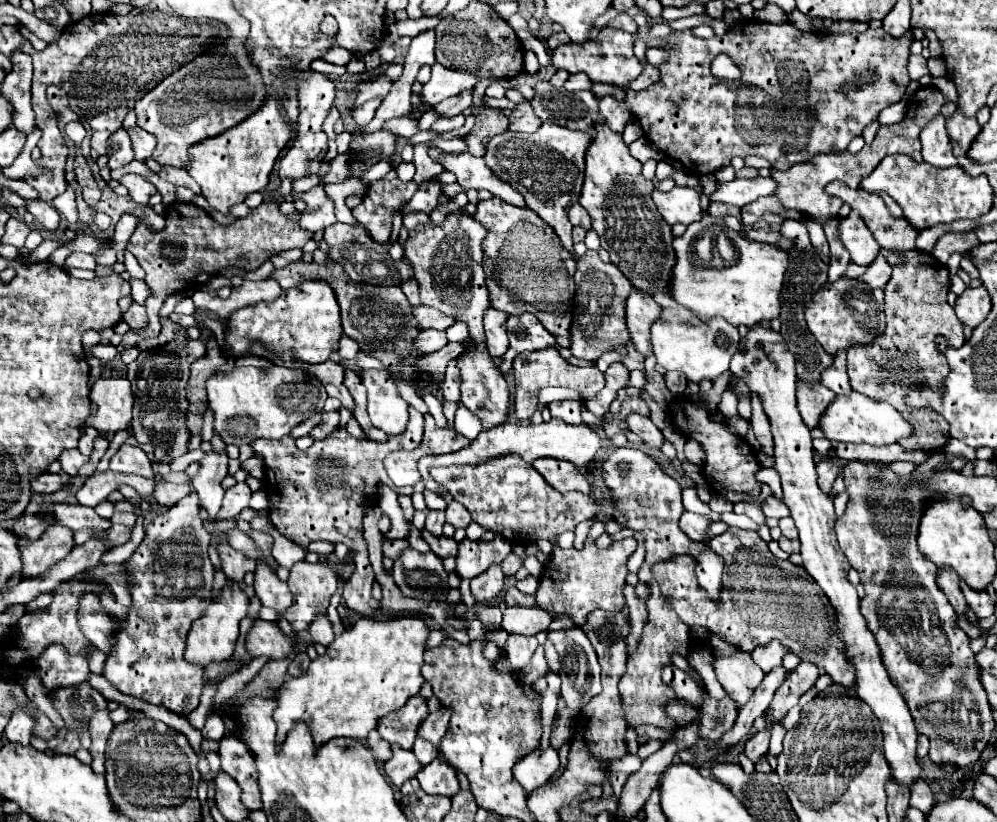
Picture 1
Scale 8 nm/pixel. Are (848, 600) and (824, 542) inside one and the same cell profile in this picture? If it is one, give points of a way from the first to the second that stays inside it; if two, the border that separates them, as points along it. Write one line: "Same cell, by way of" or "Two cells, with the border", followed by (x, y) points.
Same cell, by way of (832, 571)

